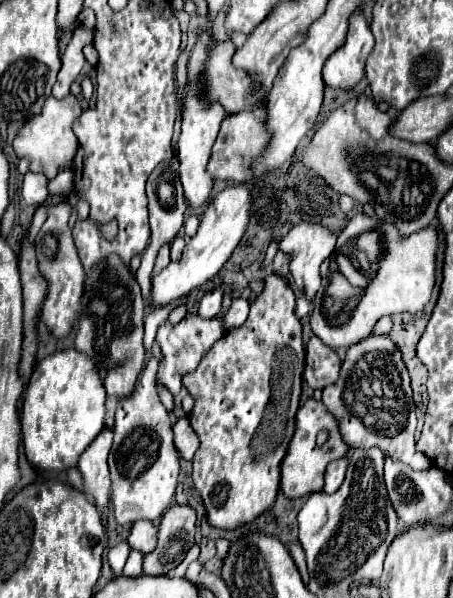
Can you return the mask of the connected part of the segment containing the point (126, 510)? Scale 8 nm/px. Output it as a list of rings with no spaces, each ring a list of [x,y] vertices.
[[[172,302],[164,308],[148,312],[144,317],[143,345],[150,353],[150,360],[134,388],[134,392],[122,398],[116,406],[114,416],[114,444],[110,450],[110,476],[112,476],[112,506],[114,518],[118,524],[132,524],[136,520],[158,520],[172,504],[178,474],[180,474],[180,454],[172,442],[172,422],[170,414],[162,406],[160,398],[154,396],[154,378],[158,362],[152,355],[152,345],[162,320],[166,320],[172,308],[178,302]]]

